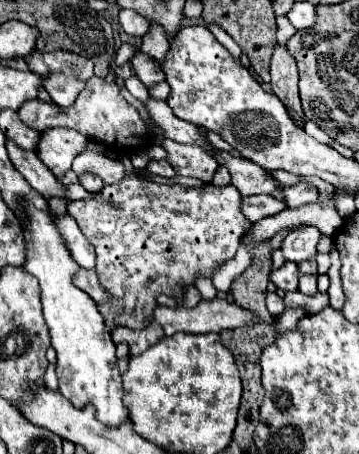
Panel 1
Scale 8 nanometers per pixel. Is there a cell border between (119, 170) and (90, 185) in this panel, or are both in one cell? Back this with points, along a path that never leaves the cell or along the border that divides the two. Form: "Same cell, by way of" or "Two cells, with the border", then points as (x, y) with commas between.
Two cells, with the border (79, 176), (84, 176), (85, 173), (90, 173), (94, 176), (99, 176), (106, 184)

